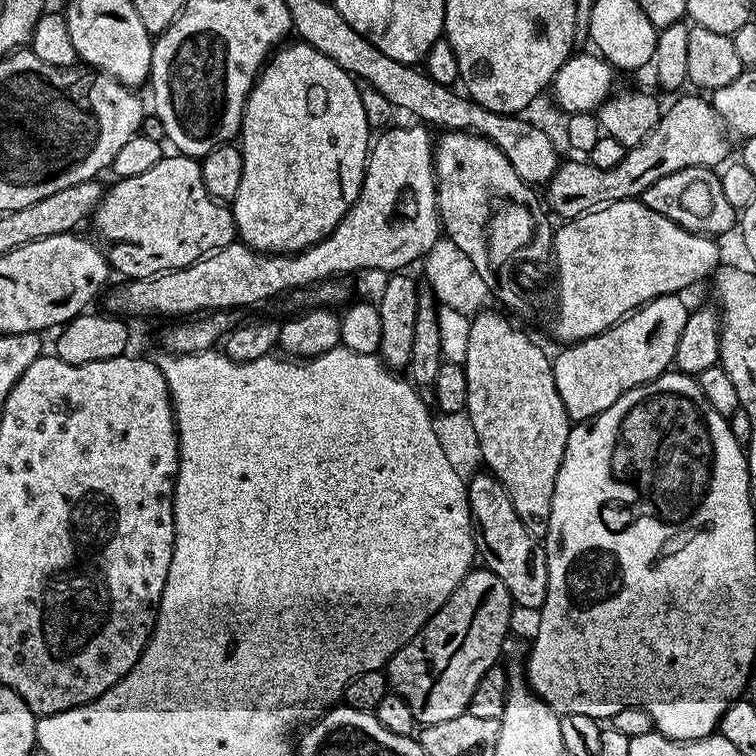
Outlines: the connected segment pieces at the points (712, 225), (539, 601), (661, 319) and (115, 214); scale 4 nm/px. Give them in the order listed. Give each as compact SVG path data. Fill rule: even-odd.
M687 168L674 174L666 174L666 178L658 178L646 186L643 202L654 210L654 214L662 214L691 232L699 232L702 236L720 238L723 232L737 227L738 210L730 206L726 194L722 190L719 175L711 168Z
M481 470L473 480L467 481L468 505L472 507L472 527L476 538L476 550L481 557L488 556L486 566L510 590L512 603L517 609L533 608L539 610L546 602L548 589L548 567L544 545L535 536L531 536L522 526L522 518L512 508L510 498L491 472Z
M679 295L654 298L635 312L629 312L623 320L607 328L605 332L561 347L564 349L552 360L552 373L554 386L558 386L558 398L562 398L562 406L566 406L569 421L593 420L595 416L602 414L602 410L614 406L614 402L618 402L618 398L622 398L624 392L658 378L673 367L678 350L678 338L682 338L682 330L686 327L686 318L690 311L689 305L684 305L680 299Z
M165 154L158 162L154 162L154 166L150 166L150 170L144 171L142 174L134 174L134 178L119 178L115 181L113 188L109 187L104 193L104 197L100 199L100 204L96 207L95 215L101 216L104 221L101 222L98 232L111 244L106 250L109 267L124 275L125 279L141 280L144 277L152 277L160 272L173 272L175 268L185 268L190 266L195 260L208 256L211 252L216 252L219 248L230 246L237 239L236 223L232 217L231 207L225 206L221 201L206 190L206 186L202 182L202 170L200 169L200 160L191 156L182 156L179 154Z

